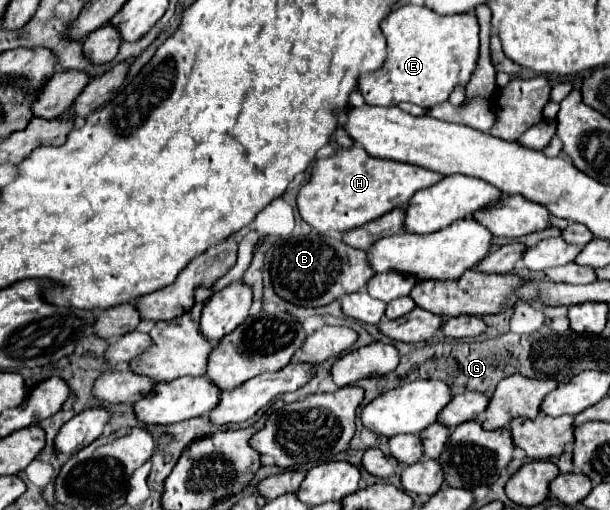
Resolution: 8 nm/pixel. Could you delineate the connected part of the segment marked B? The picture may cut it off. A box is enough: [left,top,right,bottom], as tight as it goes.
[271,236,373,306]

